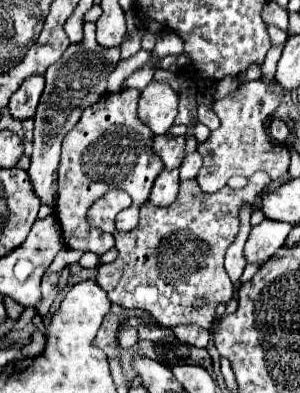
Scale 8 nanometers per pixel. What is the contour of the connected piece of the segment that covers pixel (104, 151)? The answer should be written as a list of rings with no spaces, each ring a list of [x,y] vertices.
[[[127,88],[119,94],[105,94],[91,108],[85,108],[75,128],[63,140],[61,164],[59,164],[59,198],[57,218],[61,224],[63,240],[67,248],[91,250],[97,256],[105,254],[113,246],[113,236],[91,228],[85,220],[87,210],[109,190],[125,190],[133,204],[118,214],[115,220],[119,231],[128,232],[139,222],[139,206],[149,200],[149,190],[163,170],[161,160],[151,152],[151,130],[135,116],[139,90]]]

